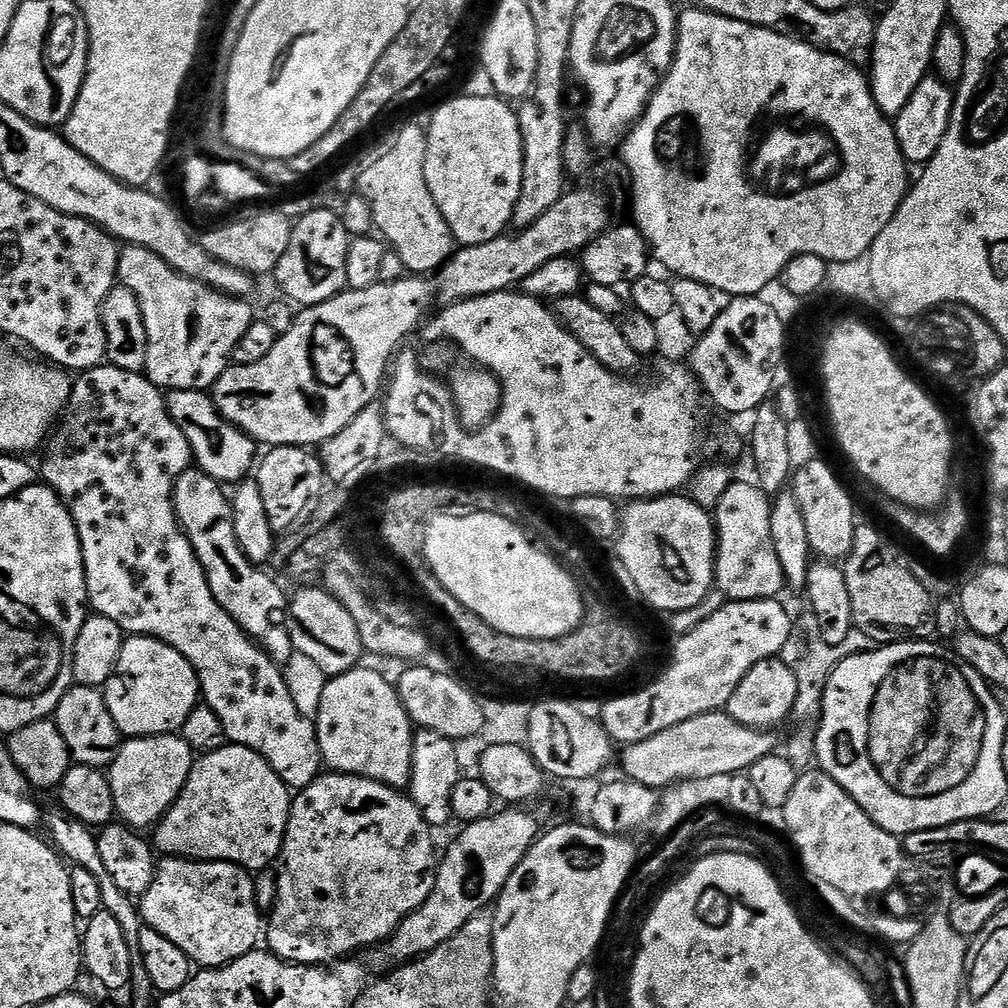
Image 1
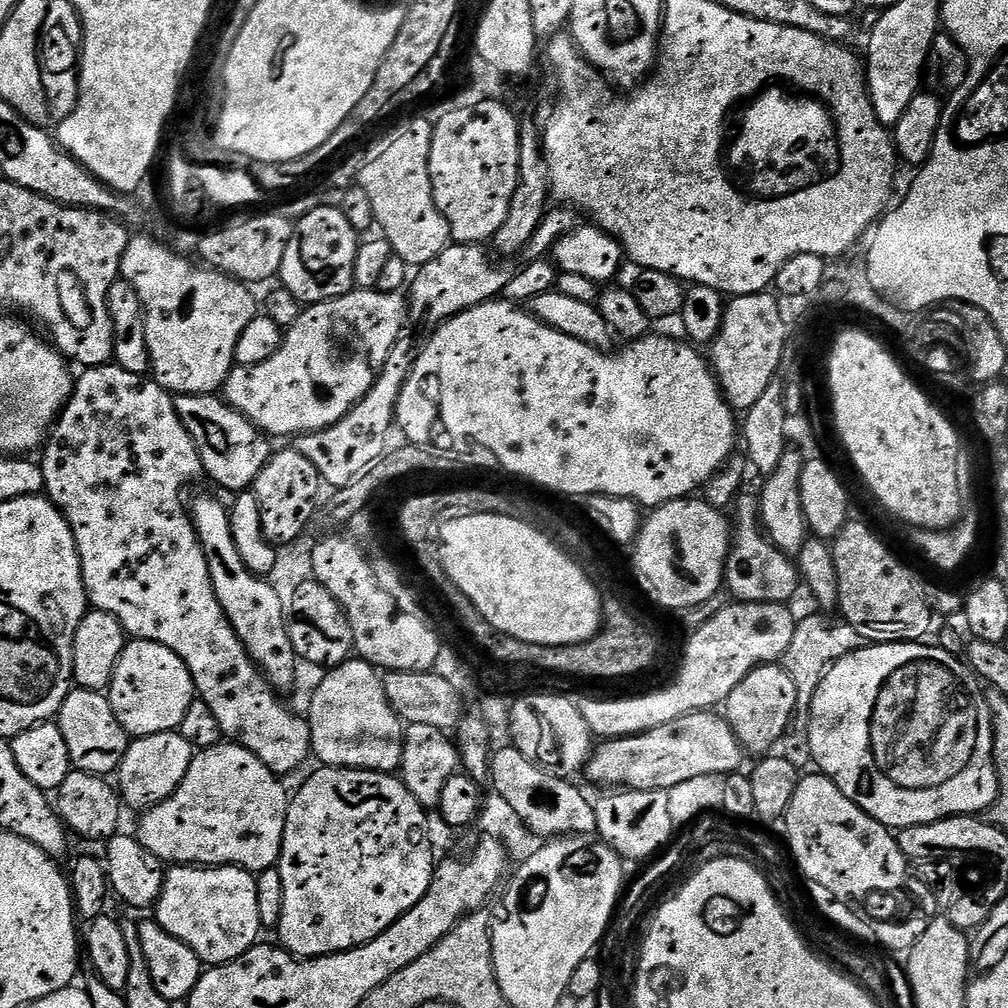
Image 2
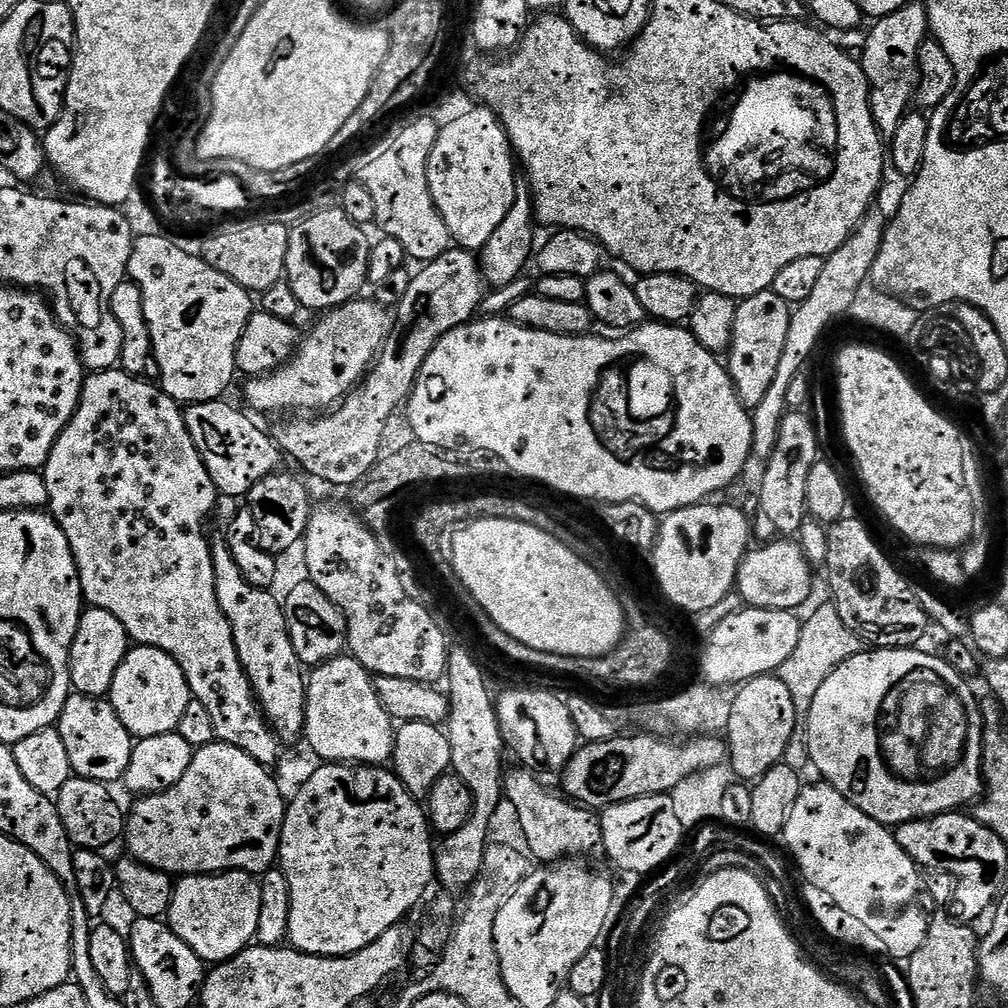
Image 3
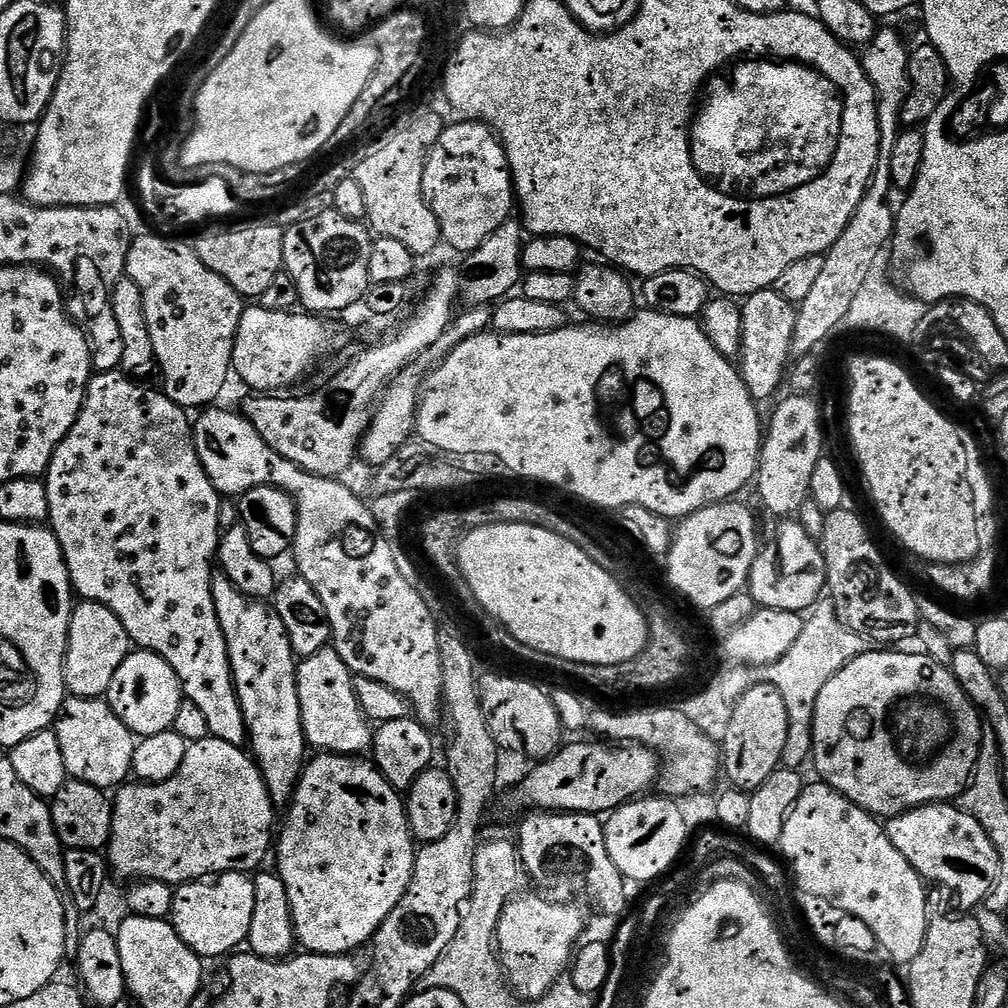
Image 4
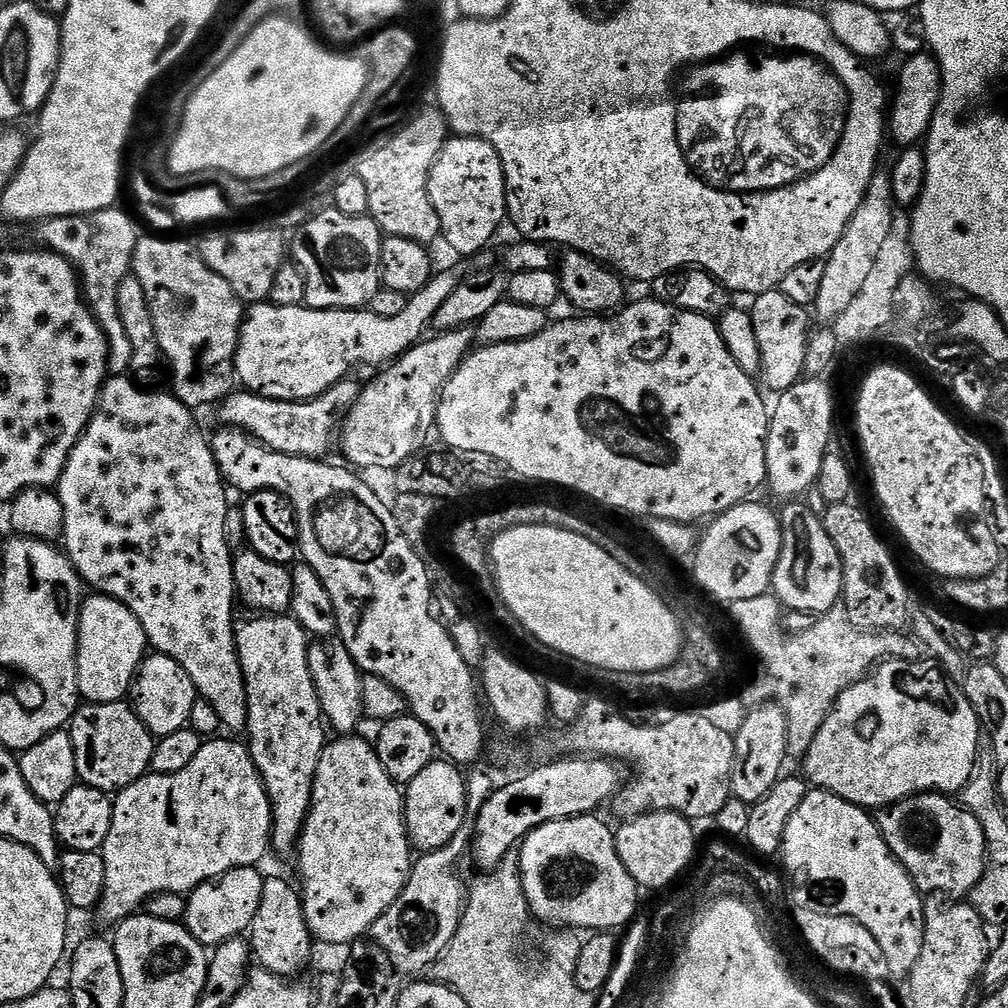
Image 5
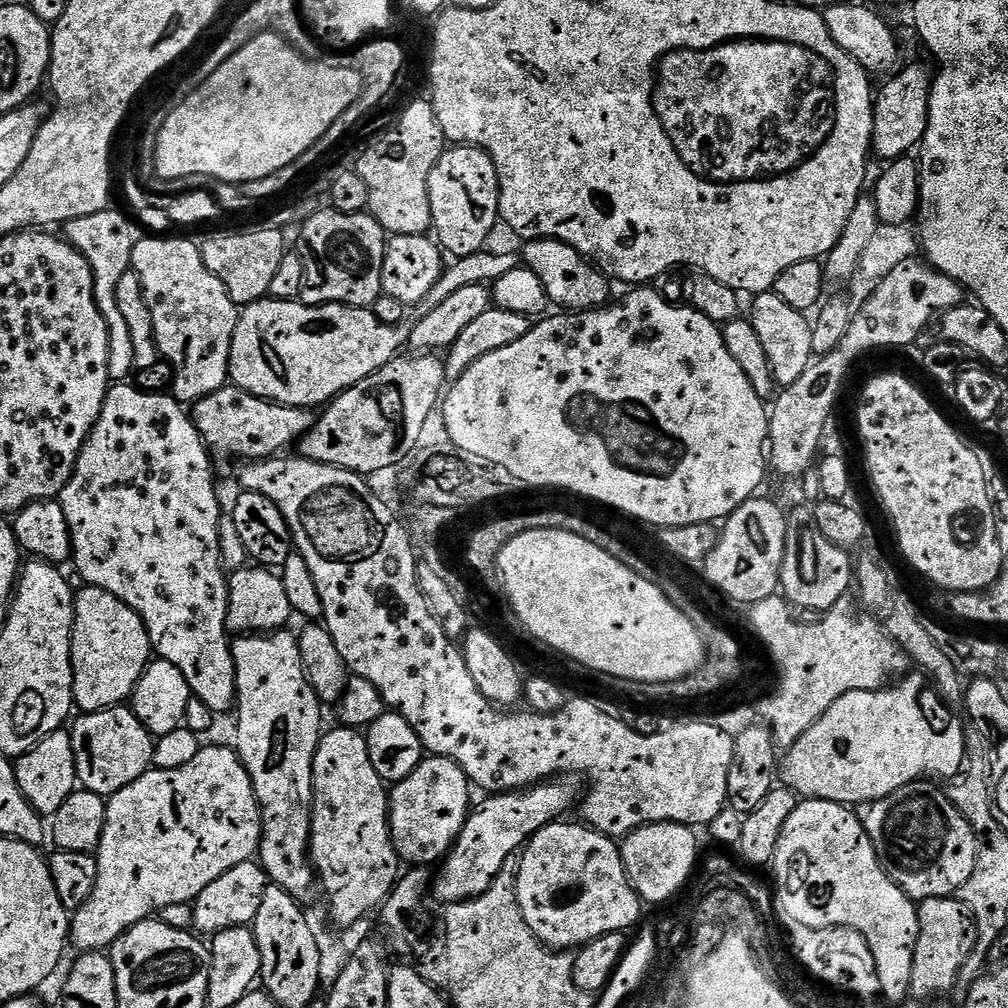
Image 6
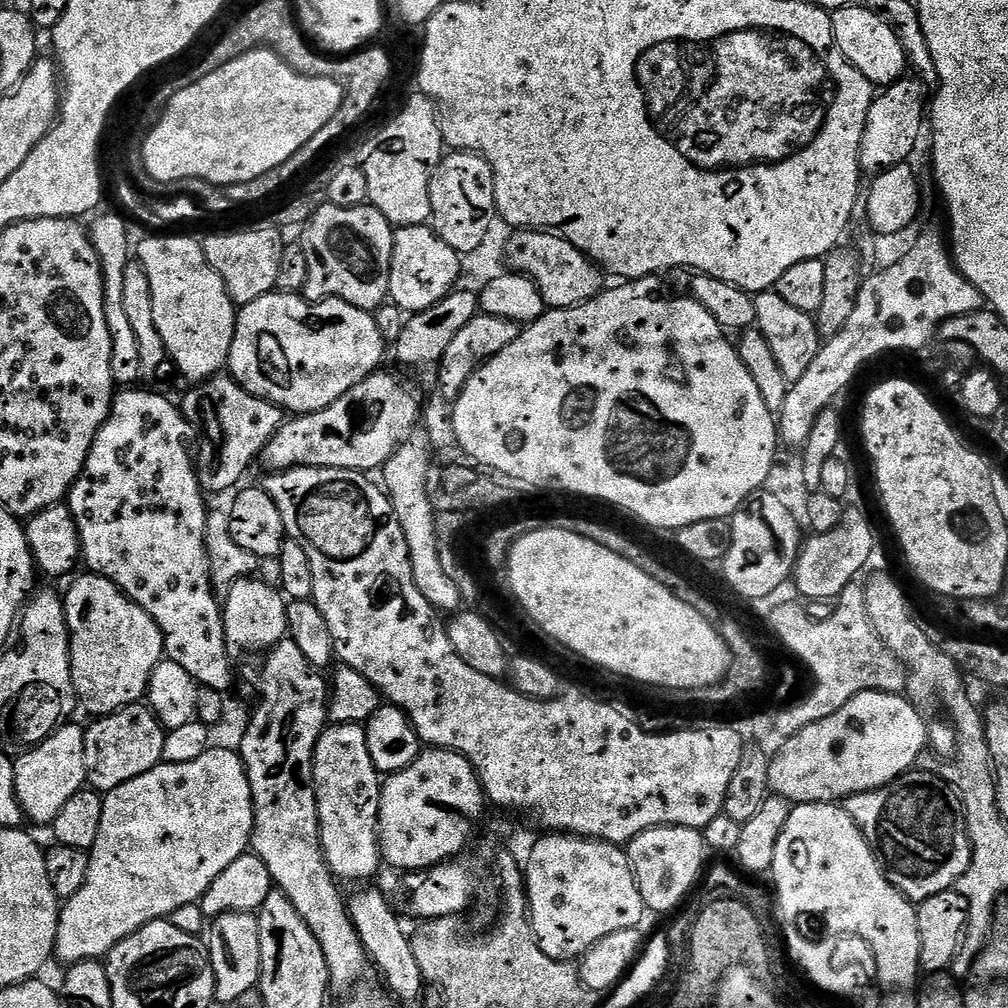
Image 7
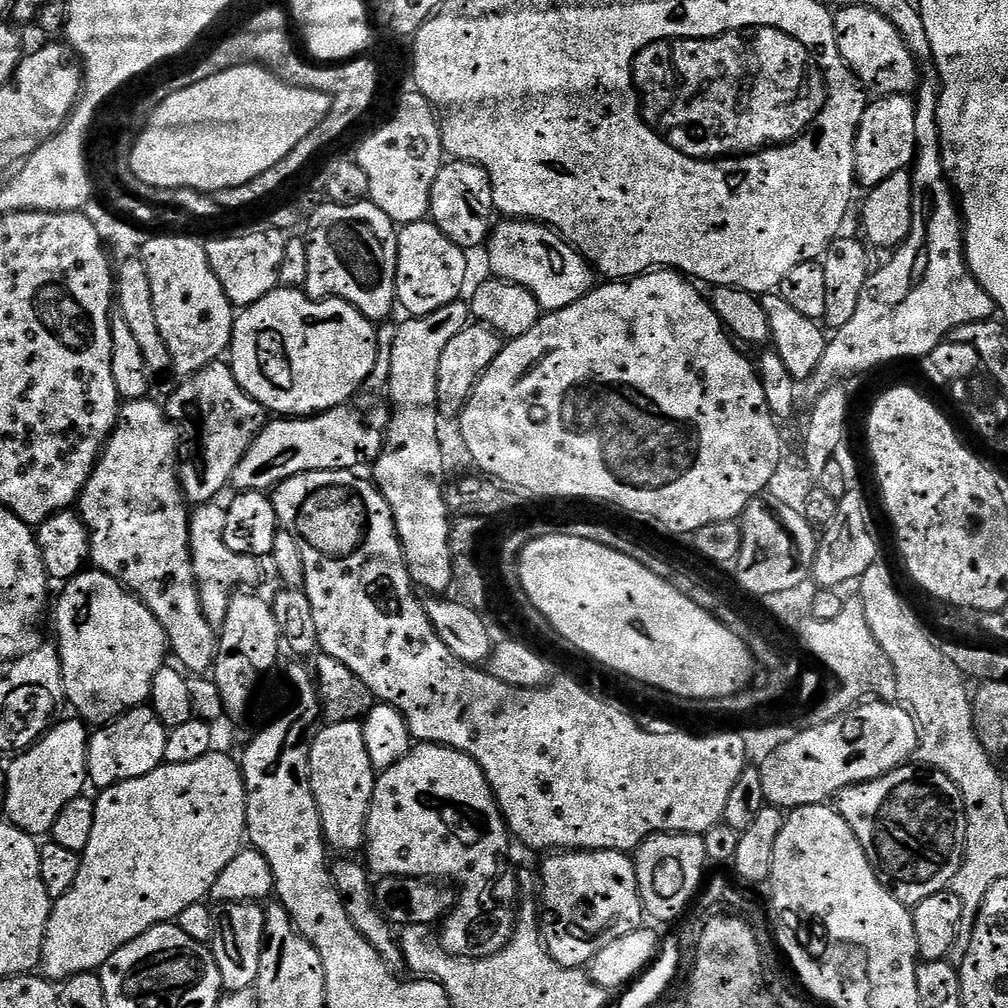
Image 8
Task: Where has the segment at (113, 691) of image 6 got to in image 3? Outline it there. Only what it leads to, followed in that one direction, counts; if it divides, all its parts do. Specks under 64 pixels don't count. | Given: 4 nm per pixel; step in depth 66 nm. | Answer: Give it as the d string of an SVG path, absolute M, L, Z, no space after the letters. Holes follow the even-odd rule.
M85 607L80 614L78 630L70 650L70 678L72 687L79 695L104 698L112 691L114 674L122 666L130 647L128 631L110 614L101 608Z

